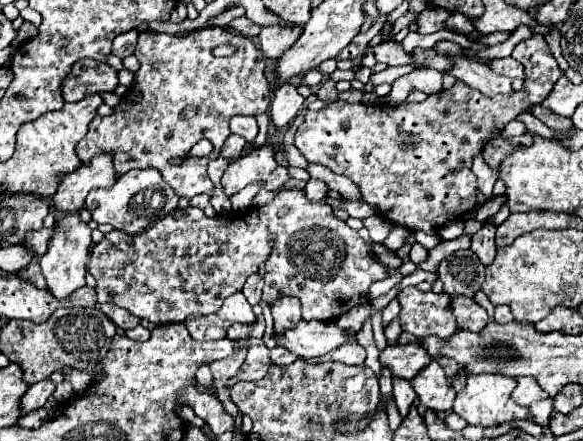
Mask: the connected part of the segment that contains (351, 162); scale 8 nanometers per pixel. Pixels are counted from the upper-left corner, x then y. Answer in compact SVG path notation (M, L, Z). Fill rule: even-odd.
M541 34L531 36L515 46L511 56L525 68L525 80L521 92L511 92L511 96L483 96L477 90L463 86L463 82L455 82L451 90L443 90L439 94L431 94L421 104L347 104L347 102L331 102L327 108L319 112L307 112L305 122L299 126L295 134L295 146L305 156L307 162L317 162L329 168L335 174L343 174L353 180L367 204L377 208L387 220L393 224L405 226L411 232L423 230L427 234L437 232L449 220L463 216L475 206L477 192L477 176L471 172L473 156L479 154L485 142L501 132L511 120L515 120L521 112L529 110L533 104L541 104L555 82L563 76L559 70L549 46Z

